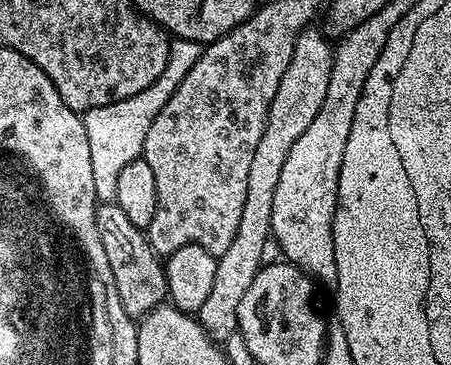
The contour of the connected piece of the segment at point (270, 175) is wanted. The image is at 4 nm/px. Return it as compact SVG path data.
M311 25L300 33L296 49L292 49L292 61L288 61L288 69L284 69L284 77L280 77L280 85L276 85L276 97L272 97L260 145L256 145L256 153L252 153L252 166L248 169L248 193L244 196L240 226L236 228L236 237L232 237L232 245L228 245L228 249L218 256L216 281L204 305L200 305L196 312L198 322L215 341L223 341L238 330L240 301L244 301L248 285L252 285L256 273L264 266L262 254L266 251L266 242L269 244L272 239L272 193L276 193L284 161L288 161L288 153L292 145L296 145L296 137L300 137L300 133L312 125L316 113L320 113L320 105L324 105L324 96L328 93L334 47L329 43L331 40L327 32L322 29L317 31L316 28Z

